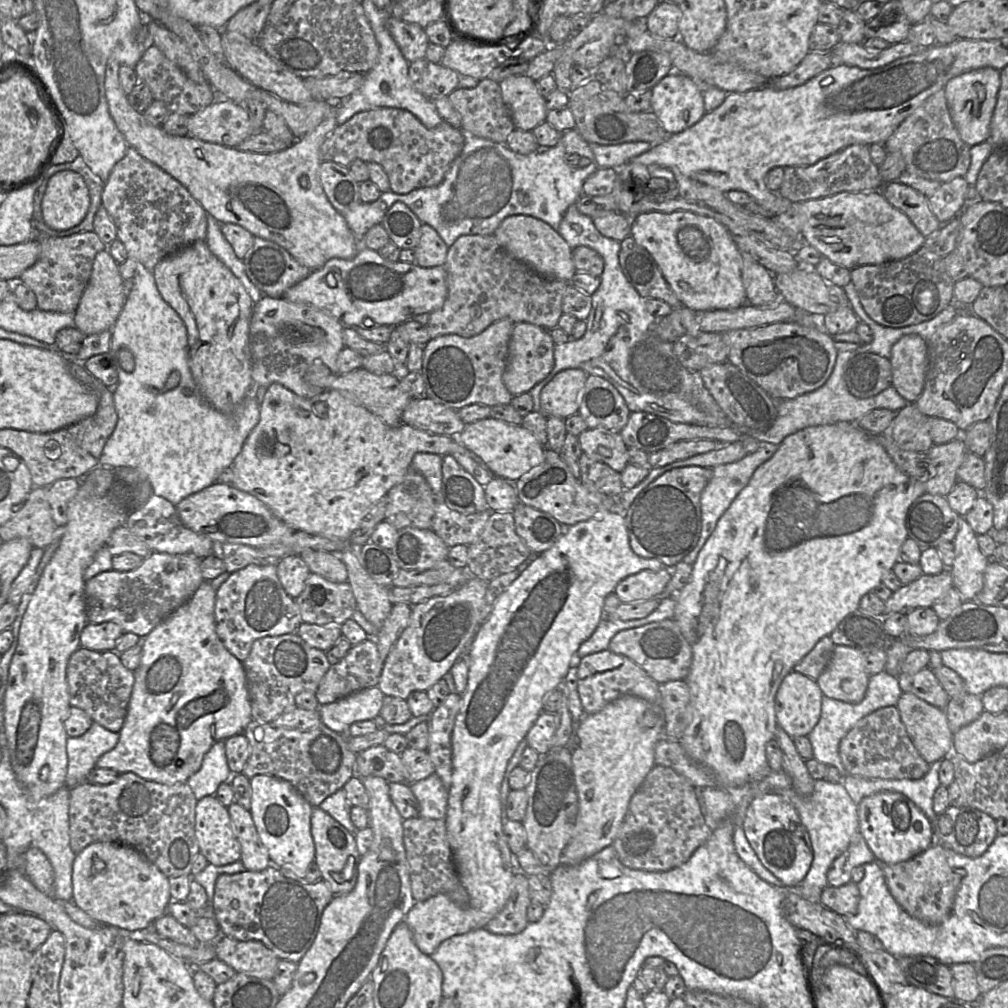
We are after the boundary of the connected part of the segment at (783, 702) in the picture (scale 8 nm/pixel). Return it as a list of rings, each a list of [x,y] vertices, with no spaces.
[[[790,672],[775,697],[776,721],[792,739],[807,736],[820,719],[823,693],[817,681]]]

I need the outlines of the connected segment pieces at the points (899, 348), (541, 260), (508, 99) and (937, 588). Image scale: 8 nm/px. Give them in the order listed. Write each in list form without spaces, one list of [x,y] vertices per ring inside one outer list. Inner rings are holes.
[[[917,334],[900,338],[891,349],[892,383],[909,404],[921,395],[927,373],[927,341]]]
[[[511,215],[501,222],[493,234],[511,257],[524,263],[537,274],[548,279],[572,282],[577,272],[572,257],[573,249],[560,233],[546,222],[529,215]]]
[[[510,76],[499,85],[516,129],[533,131],[546,121],[548,110],[536,81],[528,76]]]
[[[949,568],[935,575],[922,574],[915,581],[893,592],[885,602],[885,615],[908,614],[916,608],[932,607],[950,588],[953,579]]]

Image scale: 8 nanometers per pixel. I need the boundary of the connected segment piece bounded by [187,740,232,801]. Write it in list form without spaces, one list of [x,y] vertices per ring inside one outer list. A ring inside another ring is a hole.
[[[217,741],[205,754],[200,769],[191,775],[187,784],[198,800],[215,795],[221,783],[229,781],[231,771],[225,754],[225,741]]]

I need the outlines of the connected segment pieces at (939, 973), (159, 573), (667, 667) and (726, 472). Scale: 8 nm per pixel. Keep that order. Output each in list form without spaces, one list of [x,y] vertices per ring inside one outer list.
[[[913,955],[896,958],[908,984],[940,996],[954,998],[952,974],[948,965],[931,956]]]
[[[151,552],[144,558],[142,564],[132,570],[121,572],[114,569],[101,572],[85,582],[85,603],[87,622],[100,624],[115,622],[125,632],[132,632],[144,638],[157,625],[171,615],[175,610],[185,604],[205,581],[202,576],[200,563],[202,558],[195,554],[168,554]]]
[[[674,619],[620,631],[611,639],[608,649],[631,659],[659,684],[685,680],[692,665],[692,648]]]
[[[759,442],[759,448],[753,454],[748,454],[740,461],[722,464],[712,468],[712,477],[700,496],[701,534],[695,548],[683,558],[683,562],[693,565],[706,541],[714,531],[720,517],[726,512],[733,500],[748,484],[755,470],[777,451],[778,446],[767,442]]]

